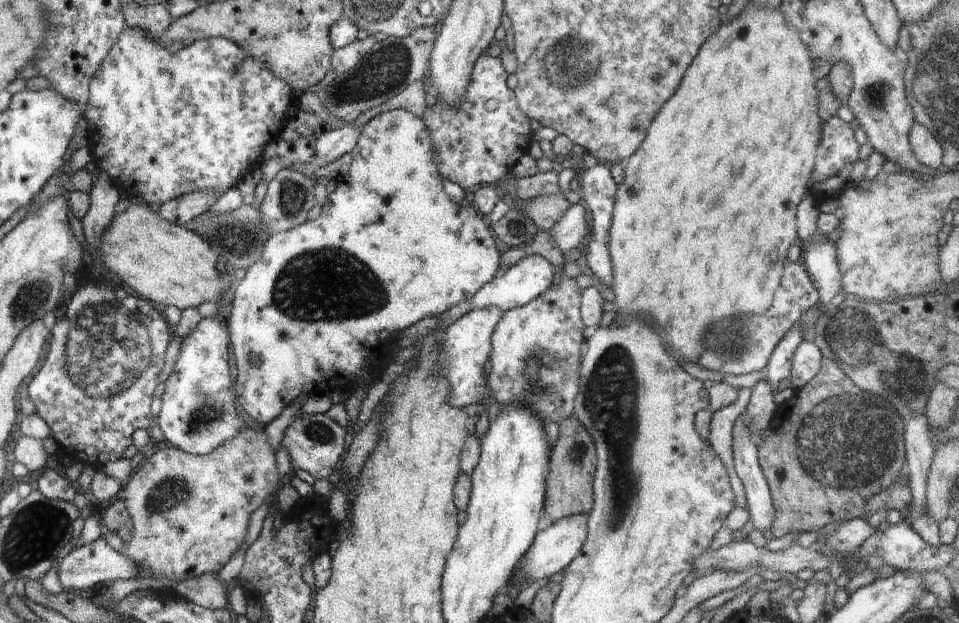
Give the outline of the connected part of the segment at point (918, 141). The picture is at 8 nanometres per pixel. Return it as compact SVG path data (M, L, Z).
M914 121L908 140L916 160L925 168L937 169L942 164L942 146L923 124Z

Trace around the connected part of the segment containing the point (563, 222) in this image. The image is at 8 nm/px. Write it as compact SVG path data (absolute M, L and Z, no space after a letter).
M579 202L570 206L570 210L566 210L566 216L562 216L547 234L550 234L554 246L564 252L565 256L569 251L579 248L588 234L584 205Z

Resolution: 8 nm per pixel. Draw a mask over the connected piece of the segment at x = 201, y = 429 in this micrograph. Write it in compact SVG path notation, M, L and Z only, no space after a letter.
M219 311L216 318L201 318L198 328L182 340L180 356L173 359L172 373L161 396L162 407L156 423L172 446L188 454L208 455L222 442L234 438L246 425L234 408L229 316L230 311Z

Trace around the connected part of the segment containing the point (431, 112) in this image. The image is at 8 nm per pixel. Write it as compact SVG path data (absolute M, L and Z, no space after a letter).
M486 52L482 53L470 74L470 84L466 88L464 100L456 106L450 106L450 104L444 104L438 97L434 104L426 106L426 112L422 118L430 135L434 160L440 176L456 182L469 194L481 185L495 186L499 180L508 179L516 162L528 153L530 144L533 142L530 119L518 108L515 91L506 85L507 78L508 74L502 67L499 57L493 57Z

